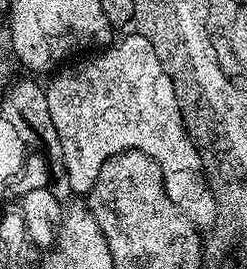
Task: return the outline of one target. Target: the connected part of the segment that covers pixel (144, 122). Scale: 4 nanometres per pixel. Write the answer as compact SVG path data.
M125 35L129 36L123 37L121 41L118 39L100 54L78 59L73 62L78 64L70 63L62 67L52 77L54 80L44 85L47 110L51 110L51 122L59 133L59 146L63 146L63 166L70 193L88 194L93 191L95 178L99 178L99 170L103 170L107 154L142 152L161 167L167 194L179 206L181 212L189 217L189 221L196 224L198 229L212 229L217 223L215 194L211 194L211 186L205 177L199 150L191 142L185 129L179 102L175 98L175 86L167 70L163 70L159 57L155 54L155 46L151 46L145 36Z

